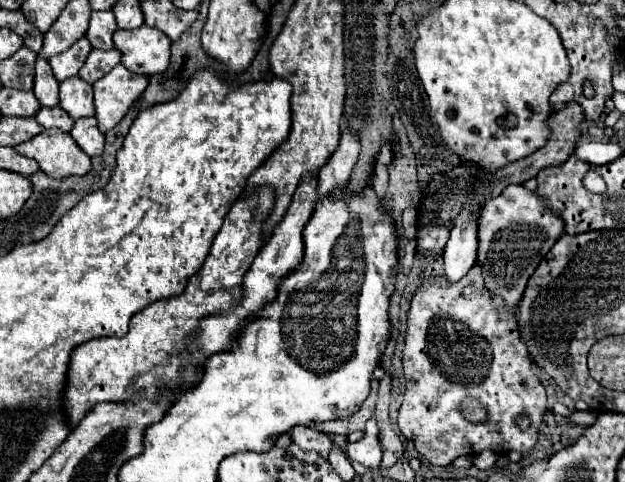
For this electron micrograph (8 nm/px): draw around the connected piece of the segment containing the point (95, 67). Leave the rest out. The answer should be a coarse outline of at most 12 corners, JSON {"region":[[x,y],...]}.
{"region":[[93,49],[79,69],[87,83],[101,79],[115,65],[117,49]]}

